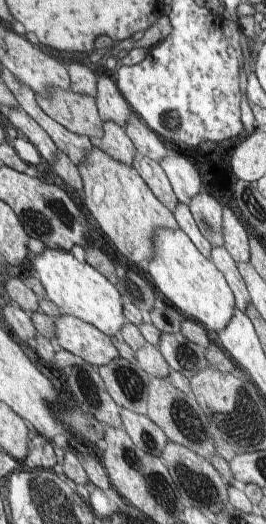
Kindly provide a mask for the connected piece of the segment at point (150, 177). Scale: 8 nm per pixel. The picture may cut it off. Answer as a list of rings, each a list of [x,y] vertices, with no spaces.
[[[137,151],[132,163],[137,173],[139,173],[149,186],[149,189],[155,194],[155,197],[157,197],[167,209],[173,211],[178,199],[161,164],[154,159],[145,158]]]

